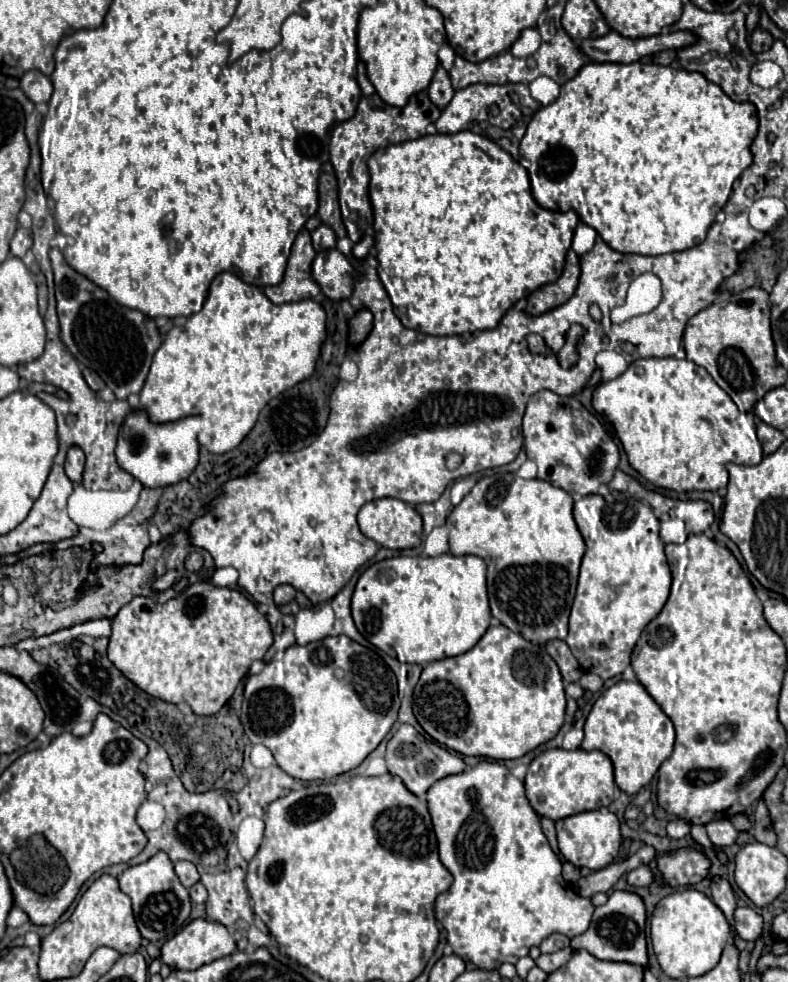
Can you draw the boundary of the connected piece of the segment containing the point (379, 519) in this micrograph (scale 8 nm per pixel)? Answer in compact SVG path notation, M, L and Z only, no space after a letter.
M374 499L358 513L360 531L386 549L412 549L420 545L422 517L400 499Z

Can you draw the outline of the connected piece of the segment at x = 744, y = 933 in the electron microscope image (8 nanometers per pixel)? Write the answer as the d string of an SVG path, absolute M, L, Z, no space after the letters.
M736 907L736 911L734 911L734 927L736 927L736 933L744 941L756 941L764 933L762 917L750 907Z

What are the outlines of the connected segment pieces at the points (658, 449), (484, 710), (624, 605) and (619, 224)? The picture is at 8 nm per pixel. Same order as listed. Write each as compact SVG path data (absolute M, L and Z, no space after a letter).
M636 359L630 363L626 373L596 387L592 395L592 407L598 414L610 419L630 465L646 481L664 489L718 491L728 483L726 463L732 461L738 465L758 465L764 457L756 435L754 413L740 412L734 401L728 397L728 393L722 391L716 381L708 375L708 371L688 359Z
M504 625L488 627L488 631L470 651L428 663L414 689L414 715L420 727L434 741L462 755L478 755L500 761L518 759L538 745L550 741L564 723L564 711L566 695L558 665L546 651L534 647L522 635Z
M626 493L586 495L574 503L574 519L586 541L586 553L580 567L580 581L570 611L566 643L580 667L602 679L620 675L630 665L630 653L644 627L662 611L670 595L670 567L664 555L664 543L658 537L658 519L654 511Z
M586 63L562 85L554 103L536 111L520 141L520 155L530 163L530 189L544 209L574 209L618 253L664 255L706 239L734 181L752 165L750 145L756 131L756 107L732 101L696 71L654 63Z

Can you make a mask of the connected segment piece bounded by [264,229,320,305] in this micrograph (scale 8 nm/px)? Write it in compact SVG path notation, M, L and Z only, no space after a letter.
M302 229L300 235L296 235L296 241L292 245L292 253L288 257L288 267L284 273L282 283L274 287L266 287L266 297L280 305L290 301L302 301L302 299L314 299L320 293L320 287L312 279L312 261L316 253L310 241L310 231Z

